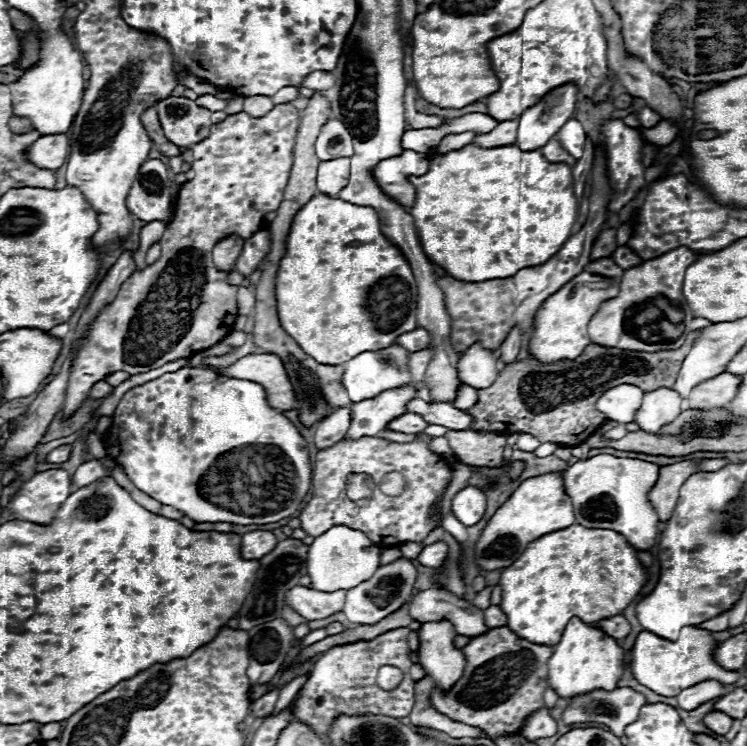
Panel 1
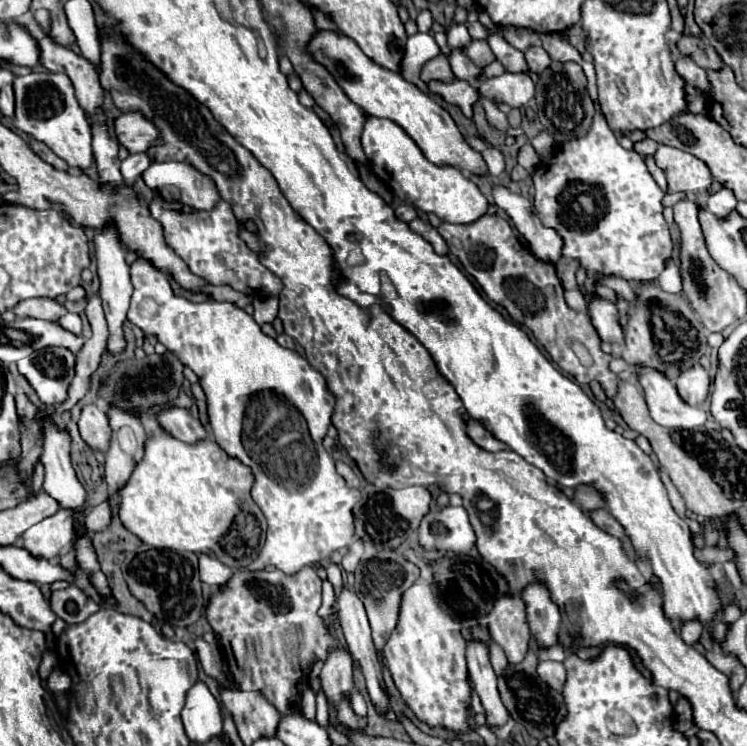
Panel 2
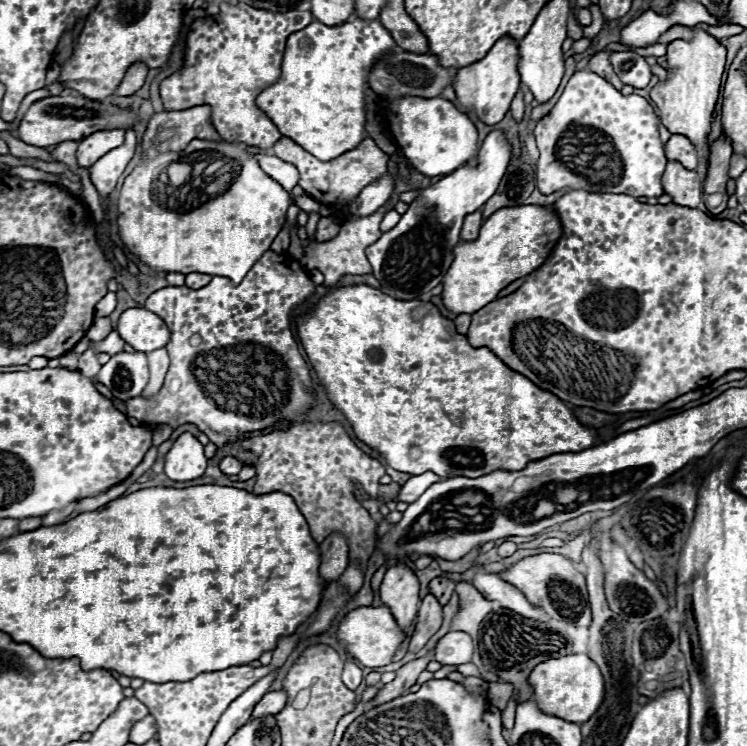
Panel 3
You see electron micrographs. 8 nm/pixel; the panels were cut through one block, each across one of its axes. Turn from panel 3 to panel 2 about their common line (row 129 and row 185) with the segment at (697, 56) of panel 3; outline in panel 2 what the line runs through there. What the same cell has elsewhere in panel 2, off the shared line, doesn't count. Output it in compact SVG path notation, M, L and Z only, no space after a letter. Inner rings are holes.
M660 146L654 158L656 158L656 166L666 174L666 182L668 182L666 194L674 194L674 192L700 194L710 190L712 174L708 166L696 156L672 146Z

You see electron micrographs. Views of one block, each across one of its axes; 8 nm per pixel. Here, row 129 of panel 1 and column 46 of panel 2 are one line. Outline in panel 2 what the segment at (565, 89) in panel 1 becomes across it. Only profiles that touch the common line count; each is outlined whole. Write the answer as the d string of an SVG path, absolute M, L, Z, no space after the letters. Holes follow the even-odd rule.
M58 510L24 532L24 550L34 558L54 560L74 540L74 522L70 510Z

